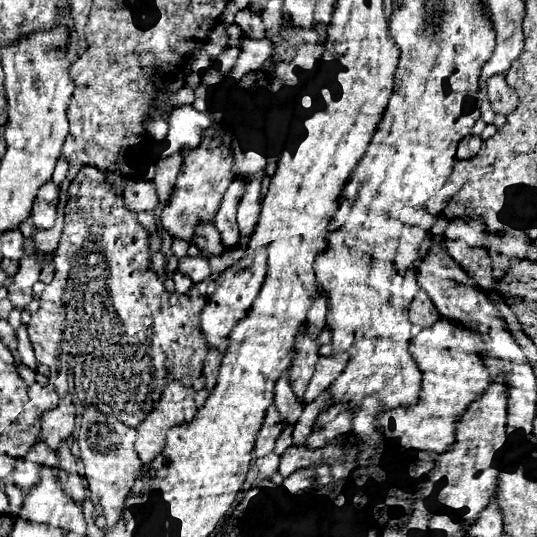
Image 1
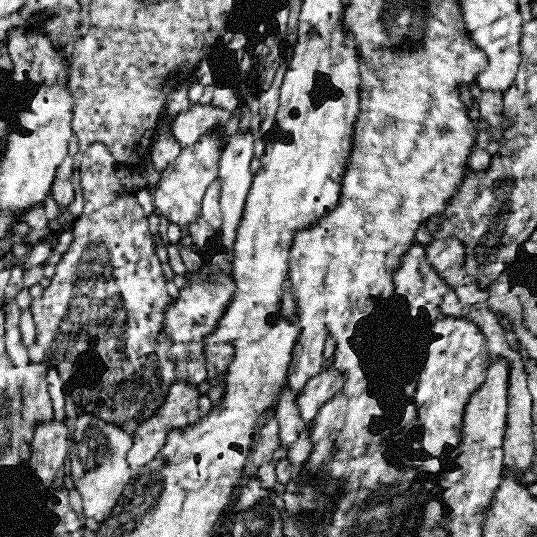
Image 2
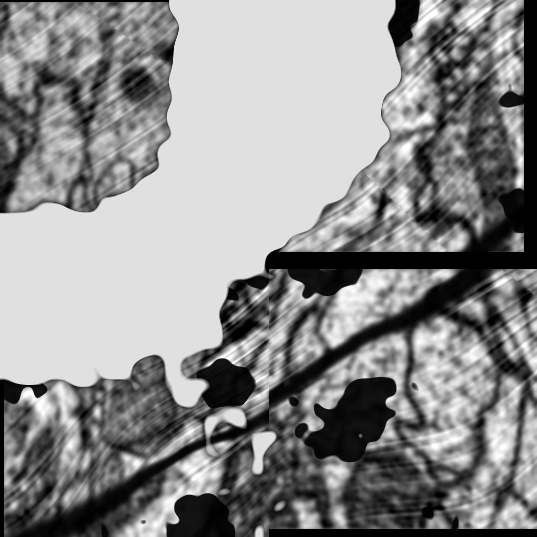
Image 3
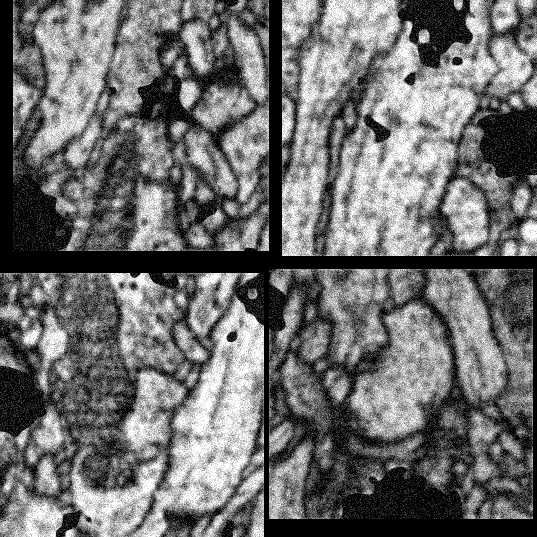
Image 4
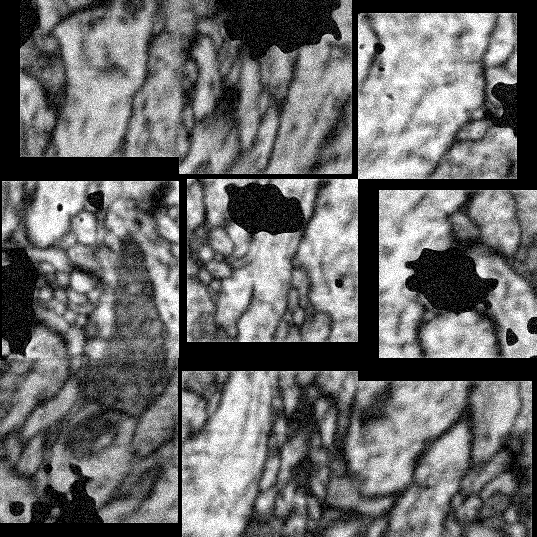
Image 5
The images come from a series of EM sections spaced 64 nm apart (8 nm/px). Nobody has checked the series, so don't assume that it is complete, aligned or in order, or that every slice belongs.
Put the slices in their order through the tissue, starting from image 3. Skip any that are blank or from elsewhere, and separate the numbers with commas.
3, 2, 1, 5, 4

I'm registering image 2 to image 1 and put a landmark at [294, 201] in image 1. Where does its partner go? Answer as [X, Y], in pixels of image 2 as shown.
[286, 187]

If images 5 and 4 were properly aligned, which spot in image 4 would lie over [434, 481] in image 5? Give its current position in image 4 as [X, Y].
[445, 434]

